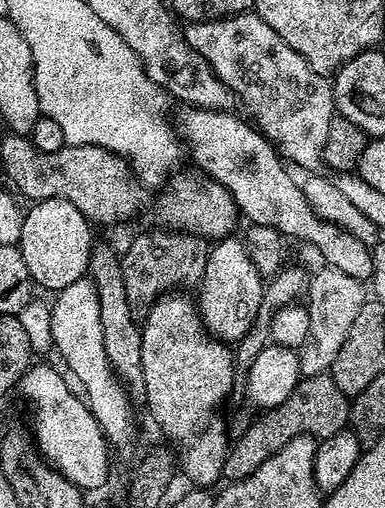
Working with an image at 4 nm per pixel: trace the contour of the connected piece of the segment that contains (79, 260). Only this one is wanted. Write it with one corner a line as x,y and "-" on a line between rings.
39,199
33,204
34,208
29,208
24,217
24,229
20,233
19,249
24,253
24,261
28,265
28,273
32,273
35,284
42,287
49,293
63,291
72,281
80,281
90,270
90,249
92,238
90,239
90,230
92,224
90,220
72,205
63,199

